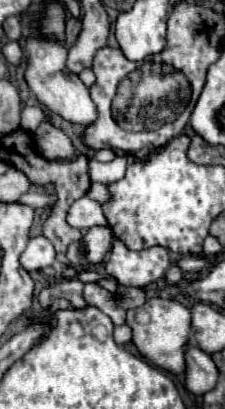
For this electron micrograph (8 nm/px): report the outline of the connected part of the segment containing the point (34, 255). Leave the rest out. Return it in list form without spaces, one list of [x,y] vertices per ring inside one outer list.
[[[36,235],[30,239],[26,251],[20,257],[20,263],[26,271],[36,271],[36,269],[44,269],[48,265],[52,265],[56,261],[56,251],[54,245],[44,237],[44,235]]]

